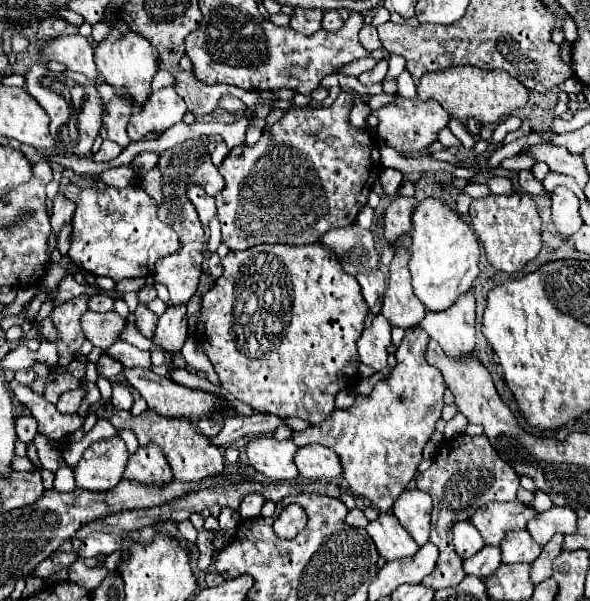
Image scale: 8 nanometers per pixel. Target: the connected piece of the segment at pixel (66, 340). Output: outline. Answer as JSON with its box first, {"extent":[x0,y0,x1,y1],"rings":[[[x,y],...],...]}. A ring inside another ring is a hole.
{"extent":[50,295,88,365],"rings":[[[80,295],[66,303],[60,303],[52,309],[50,319],[58,331],[56,347],[58,347],[58,363],[68,365],[74,359],[74,353],[84,343],[84,333],[80,329],[80,315],[88,311],[88,297]]]}

